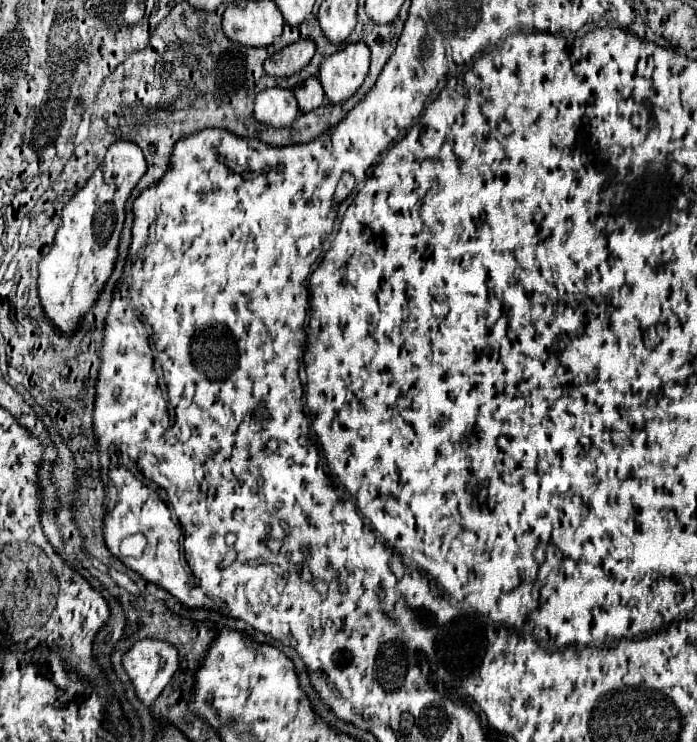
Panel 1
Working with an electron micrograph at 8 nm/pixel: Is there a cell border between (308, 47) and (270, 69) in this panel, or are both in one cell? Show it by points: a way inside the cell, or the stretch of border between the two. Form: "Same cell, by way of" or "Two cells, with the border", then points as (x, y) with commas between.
Same cell, by way of (299, 61)

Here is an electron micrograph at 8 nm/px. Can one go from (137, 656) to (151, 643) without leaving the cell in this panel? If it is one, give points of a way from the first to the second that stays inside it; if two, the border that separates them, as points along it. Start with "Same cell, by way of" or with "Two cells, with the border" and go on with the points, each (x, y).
Same cell, by way of (136, 653)

